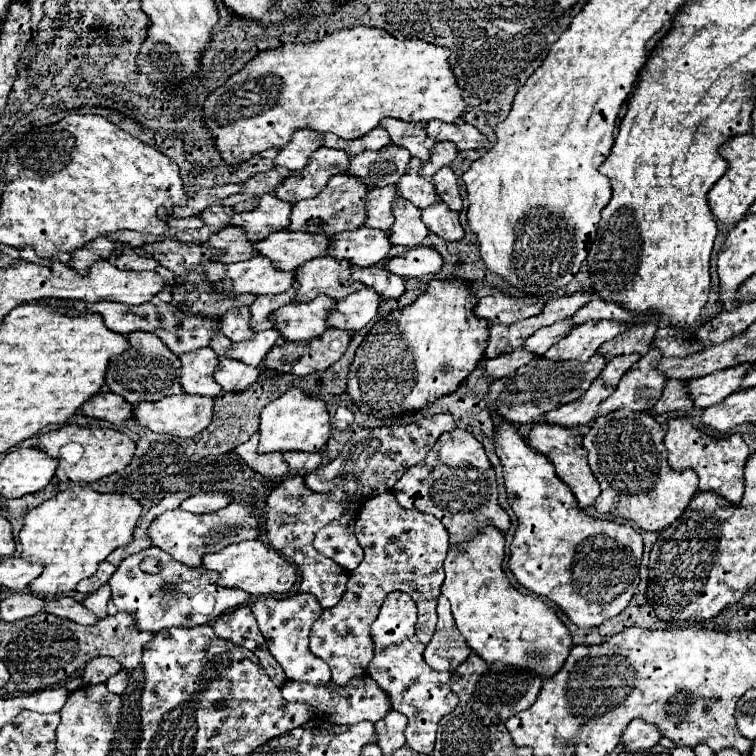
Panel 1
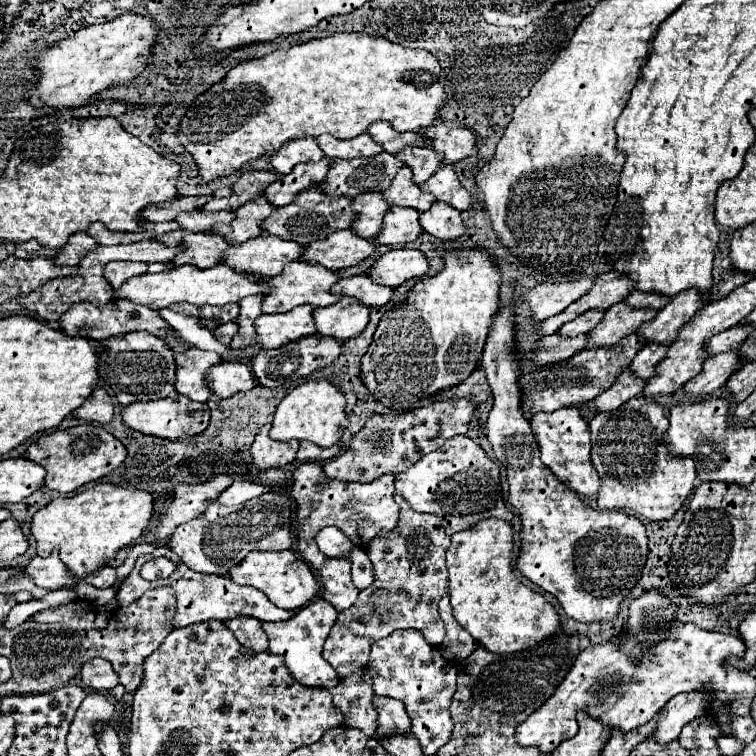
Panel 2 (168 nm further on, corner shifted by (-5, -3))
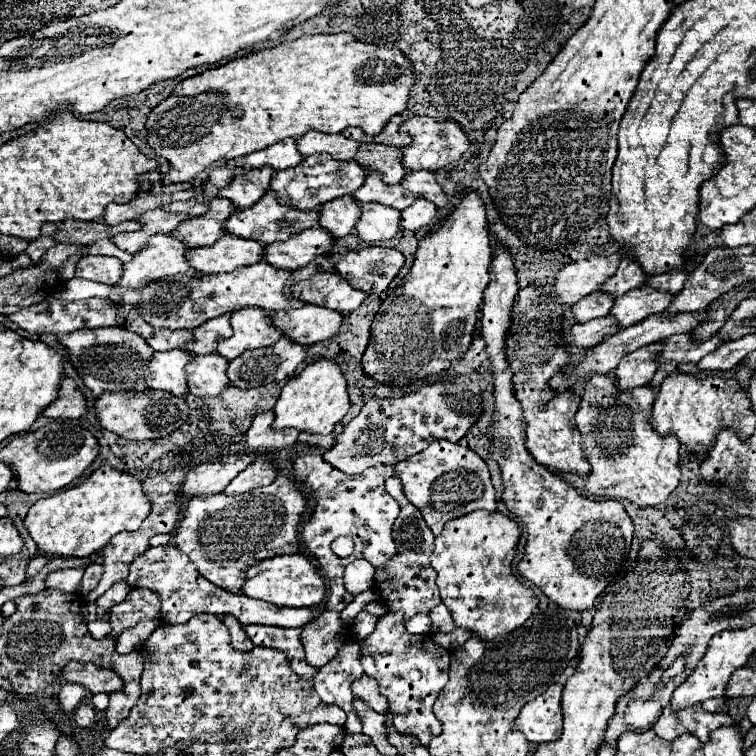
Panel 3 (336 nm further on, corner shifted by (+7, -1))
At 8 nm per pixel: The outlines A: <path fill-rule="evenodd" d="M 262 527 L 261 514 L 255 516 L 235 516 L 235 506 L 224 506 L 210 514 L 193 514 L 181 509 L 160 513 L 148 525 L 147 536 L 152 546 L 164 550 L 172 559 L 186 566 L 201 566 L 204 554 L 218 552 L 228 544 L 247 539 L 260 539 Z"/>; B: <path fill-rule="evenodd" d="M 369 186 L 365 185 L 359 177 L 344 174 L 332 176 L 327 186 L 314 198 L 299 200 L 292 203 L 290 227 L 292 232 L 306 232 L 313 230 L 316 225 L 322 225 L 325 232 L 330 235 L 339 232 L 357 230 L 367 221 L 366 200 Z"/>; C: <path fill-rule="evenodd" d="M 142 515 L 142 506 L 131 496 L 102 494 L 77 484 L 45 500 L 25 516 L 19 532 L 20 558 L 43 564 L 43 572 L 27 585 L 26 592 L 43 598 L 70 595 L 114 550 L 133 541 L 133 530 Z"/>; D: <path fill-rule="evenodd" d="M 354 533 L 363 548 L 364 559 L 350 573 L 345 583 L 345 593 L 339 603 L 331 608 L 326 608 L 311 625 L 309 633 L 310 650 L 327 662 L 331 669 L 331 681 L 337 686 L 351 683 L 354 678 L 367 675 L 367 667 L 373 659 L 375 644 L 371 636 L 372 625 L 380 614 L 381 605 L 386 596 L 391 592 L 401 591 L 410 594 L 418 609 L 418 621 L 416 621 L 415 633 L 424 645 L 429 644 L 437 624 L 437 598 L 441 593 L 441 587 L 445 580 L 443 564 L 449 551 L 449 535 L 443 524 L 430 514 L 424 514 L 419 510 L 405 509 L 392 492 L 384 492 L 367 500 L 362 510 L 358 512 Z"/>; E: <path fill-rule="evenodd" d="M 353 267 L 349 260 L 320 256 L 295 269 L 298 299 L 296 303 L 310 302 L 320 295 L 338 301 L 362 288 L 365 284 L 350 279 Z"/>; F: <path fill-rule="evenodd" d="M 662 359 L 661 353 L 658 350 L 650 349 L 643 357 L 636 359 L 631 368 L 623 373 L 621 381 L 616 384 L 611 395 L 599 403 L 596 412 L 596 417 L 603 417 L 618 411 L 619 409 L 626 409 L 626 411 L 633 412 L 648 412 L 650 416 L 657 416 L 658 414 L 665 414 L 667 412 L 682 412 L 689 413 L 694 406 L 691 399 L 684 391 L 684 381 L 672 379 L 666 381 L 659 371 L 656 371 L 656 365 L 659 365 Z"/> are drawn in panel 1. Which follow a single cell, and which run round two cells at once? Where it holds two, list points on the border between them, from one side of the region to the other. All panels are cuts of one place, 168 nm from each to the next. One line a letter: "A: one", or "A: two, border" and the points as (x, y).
A: one
B: one
C: one
D: one
E: one
F: two, border (666, 381), (662, 387), (661, 394), (648, 411)

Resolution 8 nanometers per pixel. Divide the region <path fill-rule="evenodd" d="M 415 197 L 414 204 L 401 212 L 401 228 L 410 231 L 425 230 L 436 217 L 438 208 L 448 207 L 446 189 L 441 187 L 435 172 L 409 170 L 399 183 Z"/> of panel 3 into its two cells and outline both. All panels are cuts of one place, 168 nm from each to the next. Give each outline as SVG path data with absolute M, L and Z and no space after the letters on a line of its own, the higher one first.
M409 170L399 184L413 197L428 199L437 208L448 207L450 203L446 189L439 184L435 172Z
M415 198L414 204L401 212L401 228L410 231L425 230L436 217L438 208L432 201L424 198Z

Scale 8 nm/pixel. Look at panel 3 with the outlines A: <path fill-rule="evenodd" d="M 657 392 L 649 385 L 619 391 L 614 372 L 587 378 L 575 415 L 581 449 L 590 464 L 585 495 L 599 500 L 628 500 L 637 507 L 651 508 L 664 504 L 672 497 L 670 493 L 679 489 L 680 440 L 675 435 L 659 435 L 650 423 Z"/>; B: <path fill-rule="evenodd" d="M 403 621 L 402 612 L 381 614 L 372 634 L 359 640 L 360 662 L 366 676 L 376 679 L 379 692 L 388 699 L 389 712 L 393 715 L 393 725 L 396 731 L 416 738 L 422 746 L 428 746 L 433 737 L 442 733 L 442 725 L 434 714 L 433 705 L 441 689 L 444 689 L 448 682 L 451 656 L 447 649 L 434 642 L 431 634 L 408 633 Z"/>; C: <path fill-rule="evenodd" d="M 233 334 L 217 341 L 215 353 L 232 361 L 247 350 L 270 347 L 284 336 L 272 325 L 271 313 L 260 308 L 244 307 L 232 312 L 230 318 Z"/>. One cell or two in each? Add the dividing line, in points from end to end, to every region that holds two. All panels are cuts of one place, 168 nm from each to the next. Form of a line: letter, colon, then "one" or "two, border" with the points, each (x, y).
A: one
B: one
C: one

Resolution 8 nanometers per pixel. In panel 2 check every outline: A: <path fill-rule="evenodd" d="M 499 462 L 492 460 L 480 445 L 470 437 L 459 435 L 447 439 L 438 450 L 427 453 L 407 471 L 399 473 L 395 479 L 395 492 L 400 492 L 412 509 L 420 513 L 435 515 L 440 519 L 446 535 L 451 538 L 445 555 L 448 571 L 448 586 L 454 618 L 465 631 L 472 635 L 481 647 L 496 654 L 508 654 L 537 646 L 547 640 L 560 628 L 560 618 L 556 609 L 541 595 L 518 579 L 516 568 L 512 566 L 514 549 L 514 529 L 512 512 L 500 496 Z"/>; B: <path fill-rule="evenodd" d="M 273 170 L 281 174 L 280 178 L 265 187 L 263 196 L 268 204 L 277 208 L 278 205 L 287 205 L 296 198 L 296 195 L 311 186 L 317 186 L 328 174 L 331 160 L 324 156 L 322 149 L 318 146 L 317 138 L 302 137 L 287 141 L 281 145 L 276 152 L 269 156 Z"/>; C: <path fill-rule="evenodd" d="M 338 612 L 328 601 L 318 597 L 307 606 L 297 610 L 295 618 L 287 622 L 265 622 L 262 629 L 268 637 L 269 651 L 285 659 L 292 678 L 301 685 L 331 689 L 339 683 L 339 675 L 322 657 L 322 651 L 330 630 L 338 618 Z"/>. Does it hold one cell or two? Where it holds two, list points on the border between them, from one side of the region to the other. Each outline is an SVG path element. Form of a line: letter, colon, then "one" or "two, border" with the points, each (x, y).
A: two, border (510, 521), (489, 516), (479, 519), (467, 528), (455, 532), (450, 537)
B: two, border (324, 157), (317, 161), (300, 162), (281, 176)
C: one

